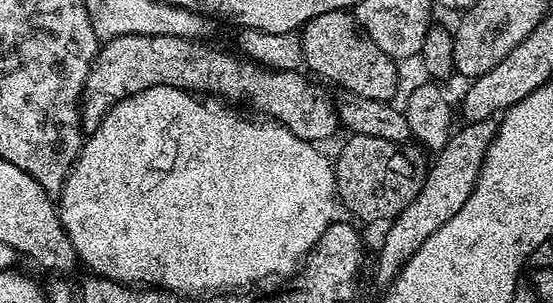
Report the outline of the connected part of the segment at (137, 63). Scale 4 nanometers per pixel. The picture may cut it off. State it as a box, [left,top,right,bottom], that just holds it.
[81,34,340,142]

